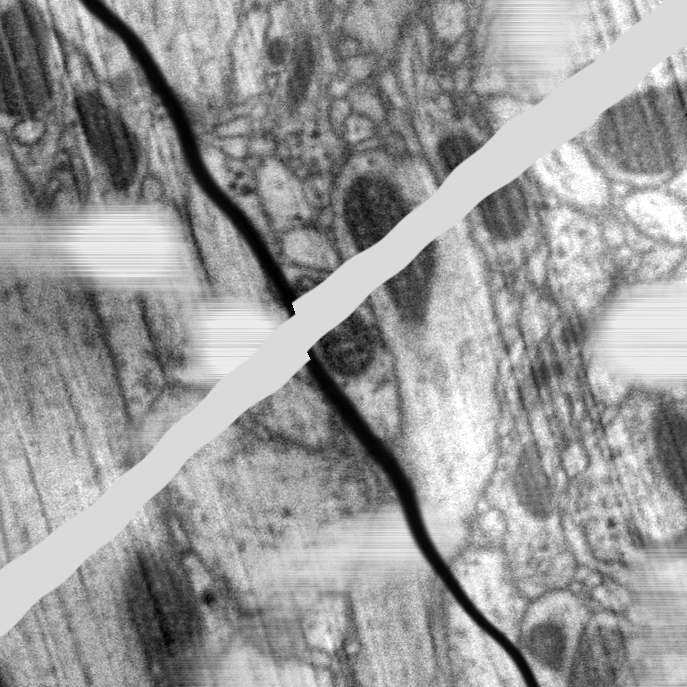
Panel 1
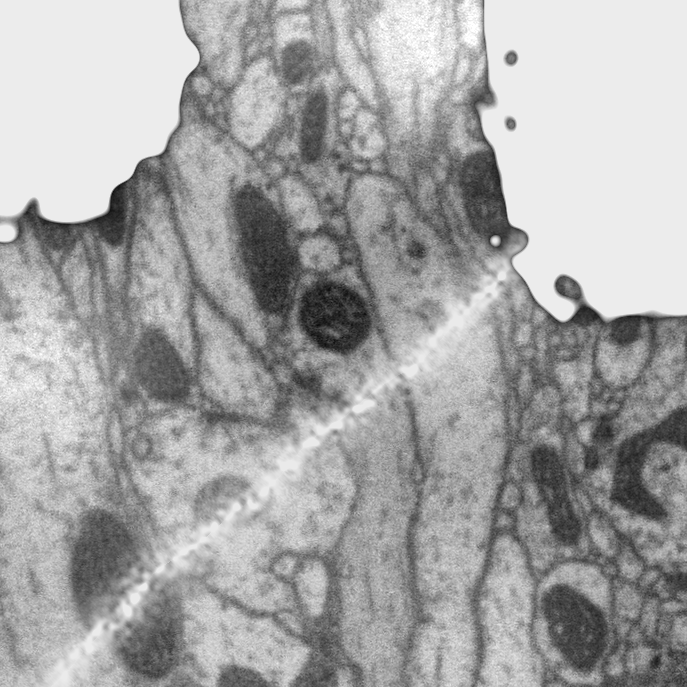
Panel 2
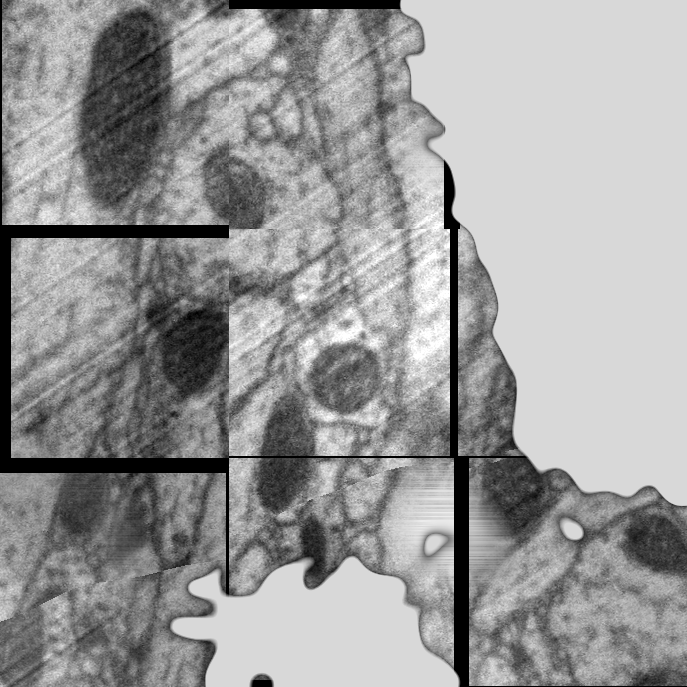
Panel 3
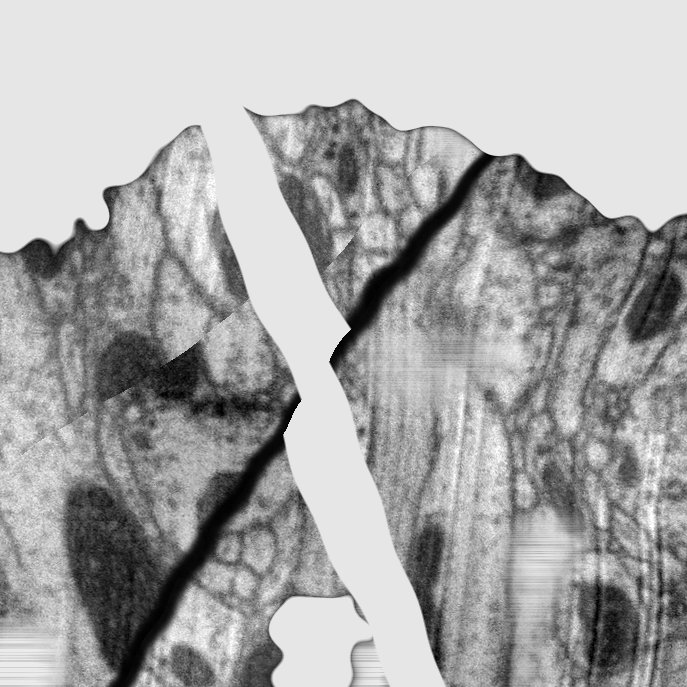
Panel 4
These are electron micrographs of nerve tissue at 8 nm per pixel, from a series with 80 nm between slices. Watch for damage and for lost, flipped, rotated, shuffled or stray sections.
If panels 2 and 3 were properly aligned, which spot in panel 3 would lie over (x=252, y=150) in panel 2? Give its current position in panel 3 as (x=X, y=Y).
(x=253, y=547)

